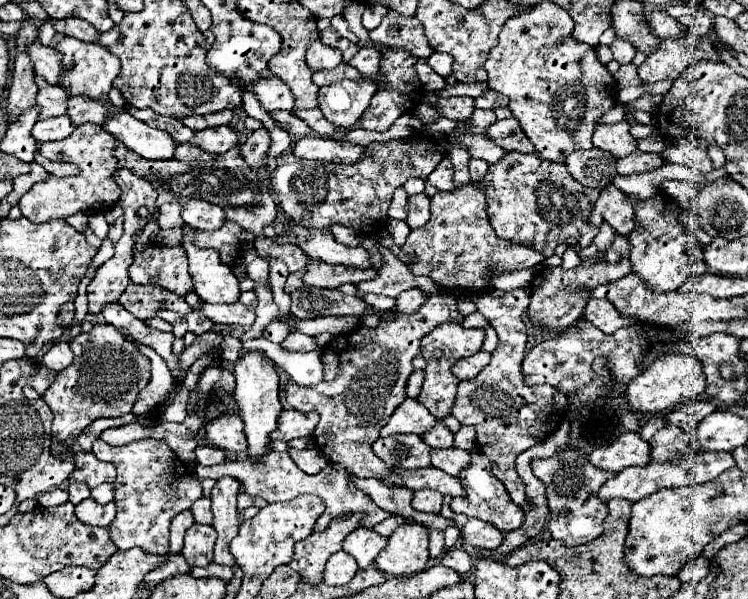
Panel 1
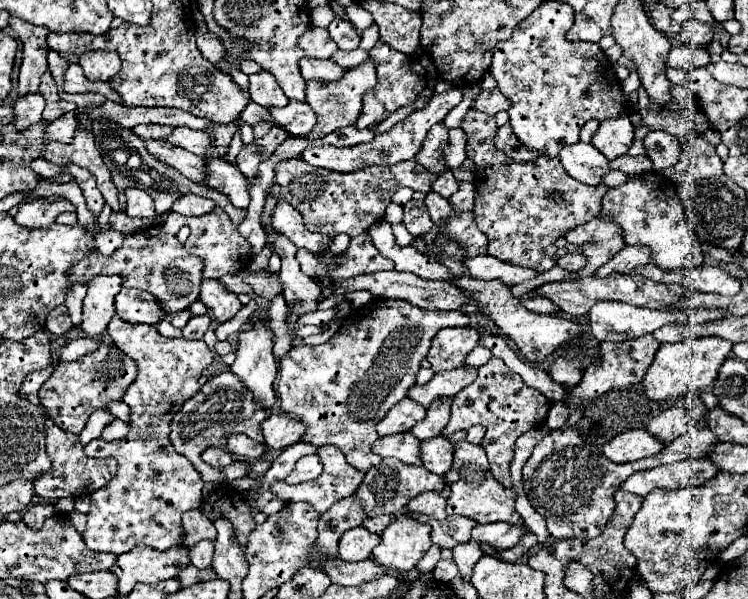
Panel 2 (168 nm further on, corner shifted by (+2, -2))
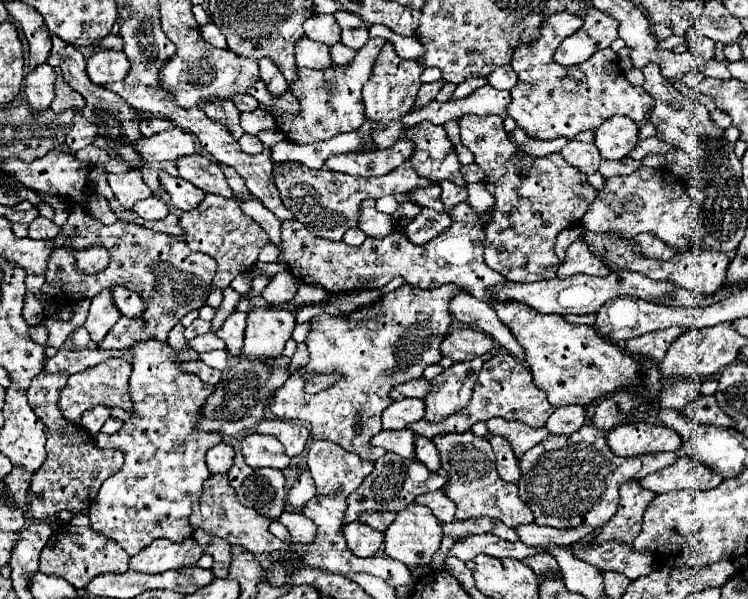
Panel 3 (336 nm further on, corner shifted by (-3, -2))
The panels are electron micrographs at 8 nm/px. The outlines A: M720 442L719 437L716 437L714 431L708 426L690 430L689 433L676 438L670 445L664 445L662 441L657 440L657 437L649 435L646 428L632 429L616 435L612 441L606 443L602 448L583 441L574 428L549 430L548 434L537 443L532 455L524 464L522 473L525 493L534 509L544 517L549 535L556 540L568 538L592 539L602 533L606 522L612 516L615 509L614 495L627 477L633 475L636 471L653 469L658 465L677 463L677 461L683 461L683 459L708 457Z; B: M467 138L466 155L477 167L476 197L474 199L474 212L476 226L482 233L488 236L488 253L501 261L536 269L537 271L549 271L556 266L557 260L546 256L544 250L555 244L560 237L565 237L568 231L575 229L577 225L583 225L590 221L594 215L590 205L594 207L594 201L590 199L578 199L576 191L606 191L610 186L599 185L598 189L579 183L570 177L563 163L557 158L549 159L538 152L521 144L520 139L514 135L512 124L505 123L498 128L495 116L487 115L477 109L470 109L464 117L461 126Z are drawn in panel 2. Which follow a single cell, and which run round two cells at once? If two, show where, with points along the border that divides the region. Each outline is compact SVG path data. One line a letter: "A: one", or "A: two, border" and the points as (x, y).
A: two, border (666, 446), (655, 454), (623, 463), (612, 462), (601, 448)
B: two, border (497, 127), (492, 140), (494, 147), (511, 160), (526, 161), (540, 156)

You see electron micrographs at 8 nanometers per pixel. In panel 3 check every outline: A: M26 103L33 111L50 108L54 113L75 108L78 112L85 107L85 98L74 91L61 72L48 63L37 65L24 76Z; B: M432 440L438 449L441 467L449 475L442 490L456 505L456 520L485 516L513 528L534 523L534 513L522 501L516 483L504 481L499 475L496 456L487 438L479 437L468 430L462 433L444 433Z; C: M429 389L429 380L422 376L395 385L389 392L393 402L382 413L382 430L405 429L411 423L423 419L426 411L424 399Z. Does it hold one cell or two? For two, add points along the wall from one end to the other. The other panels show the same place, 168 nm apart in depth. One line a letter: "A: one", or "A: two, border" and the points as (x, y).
A: two, border (55, 69), (54, 96), (49, 105), (50, 107)
B: one
C: two, border (423, 400), (416, 397), (406, 397), (393, 401)

